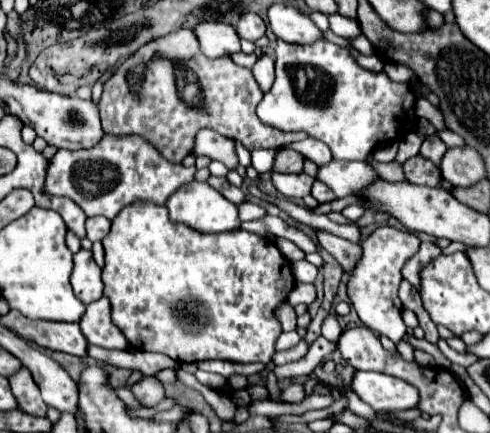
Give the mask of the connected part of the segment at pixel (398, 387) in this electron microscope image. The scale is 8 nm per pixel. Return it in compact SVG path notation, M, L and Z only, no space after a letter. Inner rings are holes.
M358 371L352 379L352 391L376 413L414 409L420 401L416 387L378 371Z

